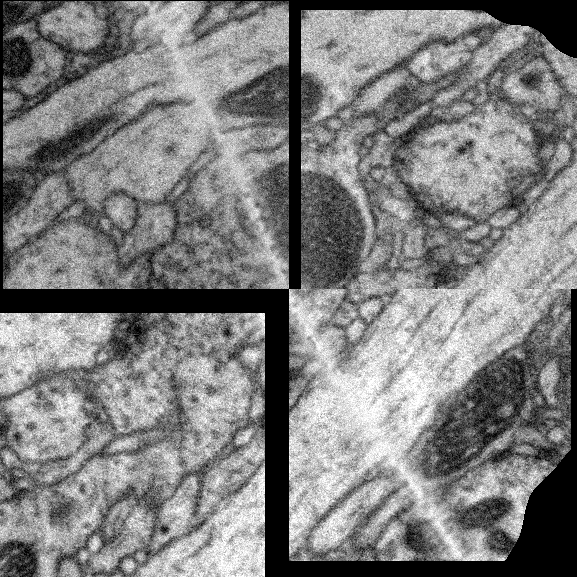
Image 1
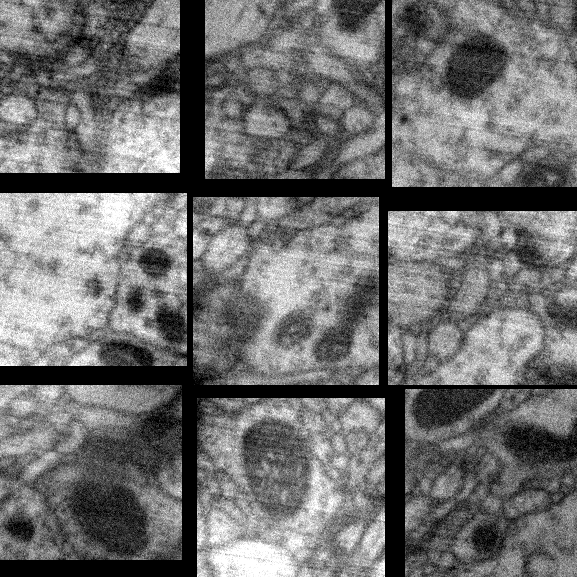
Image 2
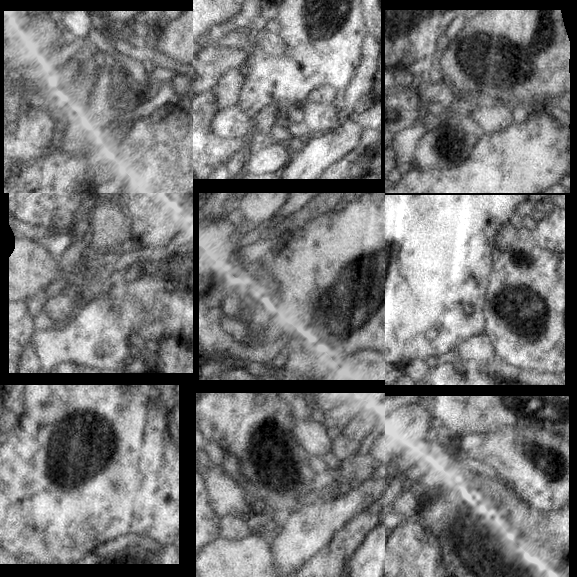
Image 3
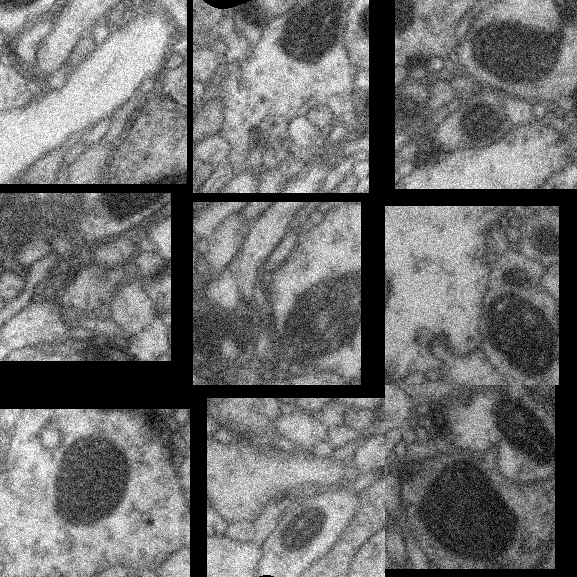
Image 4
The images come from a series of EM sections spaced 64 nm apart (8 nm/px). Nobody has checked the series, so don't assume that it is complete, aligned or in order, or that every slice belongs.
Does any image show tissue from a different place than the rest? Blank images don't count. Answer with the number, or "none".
1

